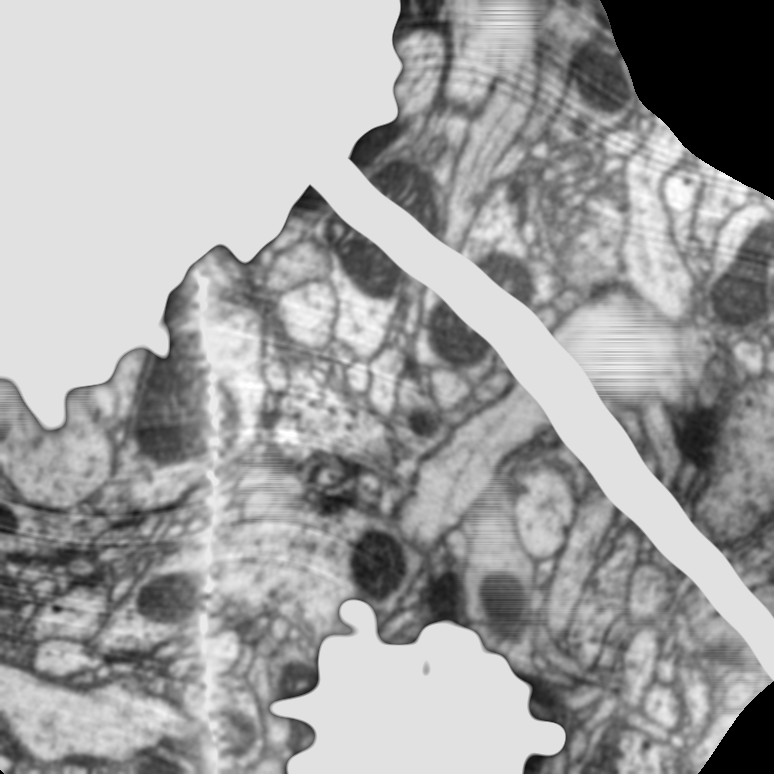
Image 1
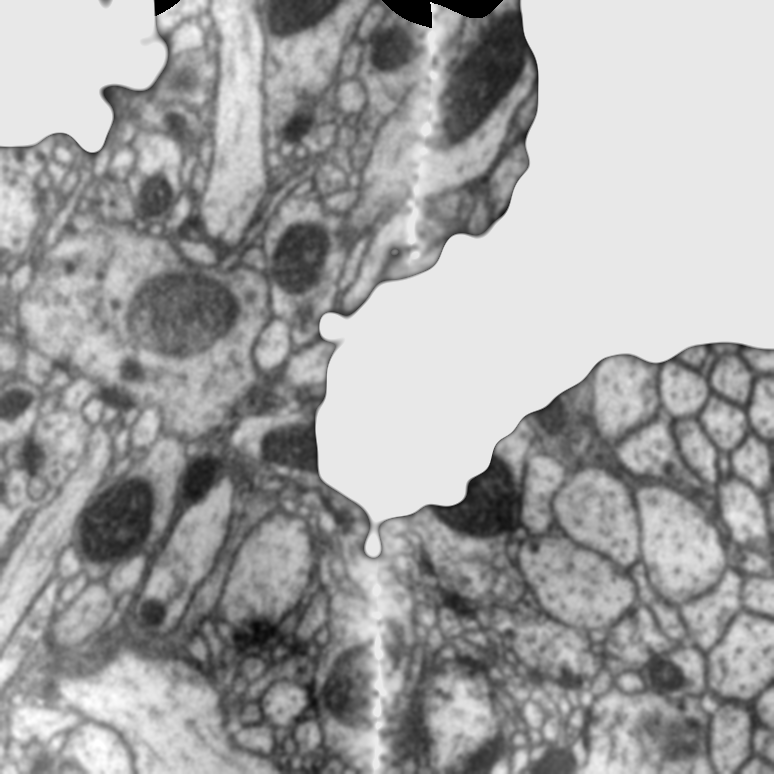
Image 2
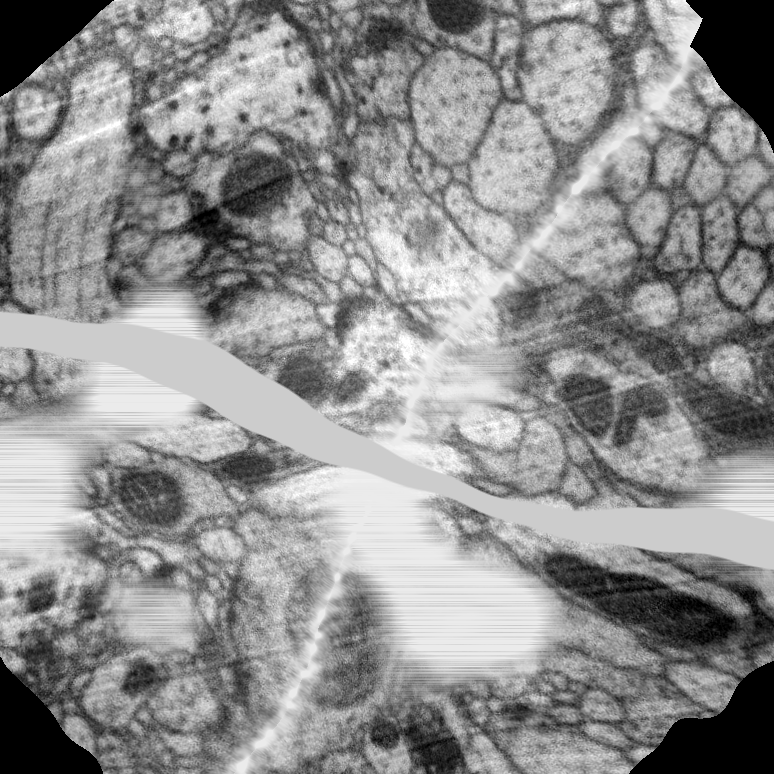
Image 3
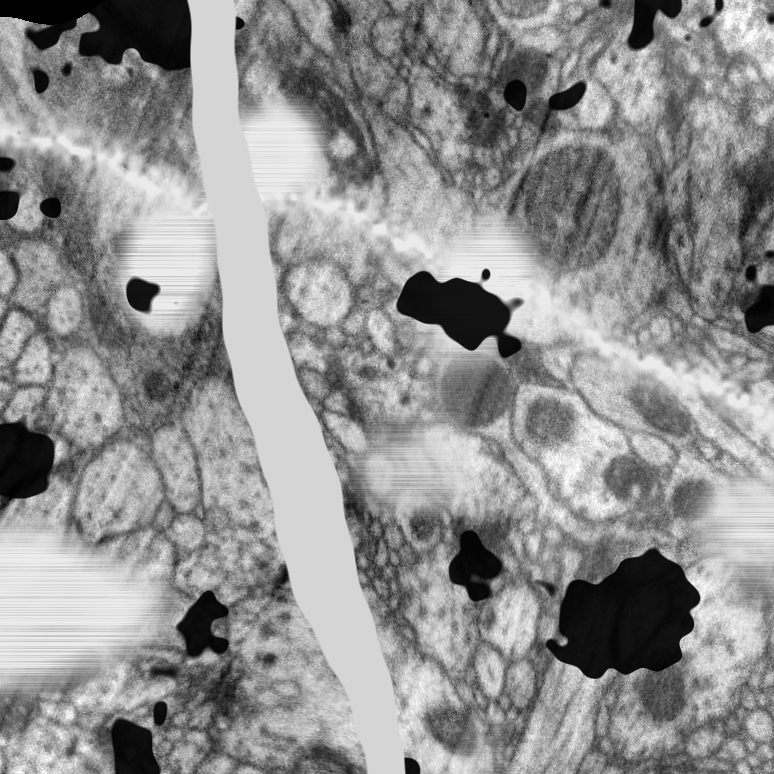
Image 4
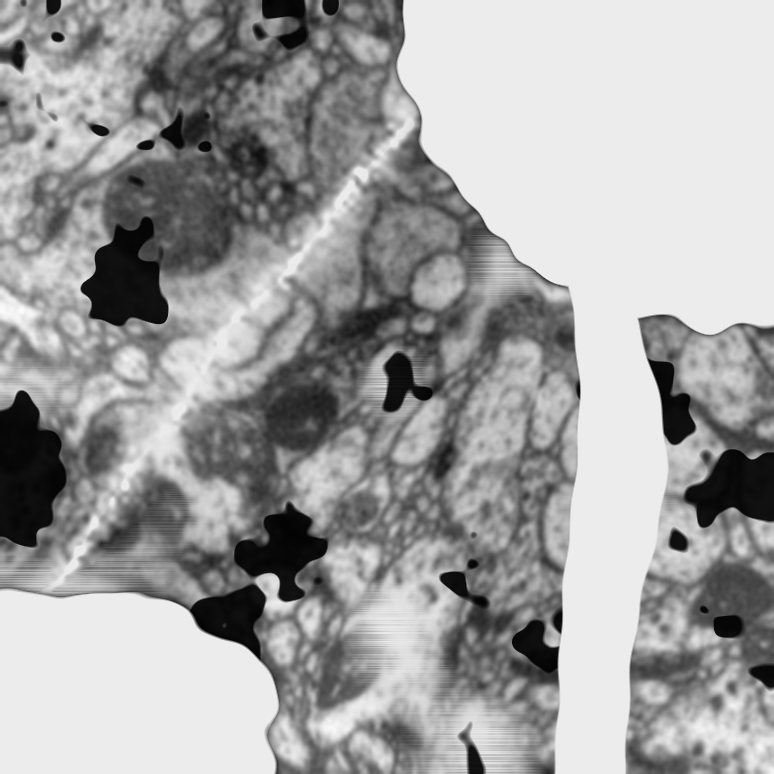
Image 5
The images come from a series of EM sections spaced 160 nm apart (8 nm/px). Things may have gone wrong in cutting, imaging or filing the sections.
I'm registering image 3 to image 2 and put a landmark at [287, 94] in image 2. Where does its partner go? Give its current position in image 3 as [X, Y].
[536, 750]

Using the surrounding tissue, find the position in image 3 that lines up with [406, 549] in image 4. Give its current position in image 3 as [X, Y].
[315, 226]

